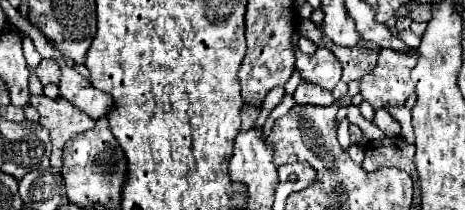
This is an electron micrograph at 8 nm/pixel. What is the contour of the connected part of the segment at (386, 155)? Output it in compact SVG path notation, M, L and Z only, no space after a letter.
M385 138L385 140L371 140L365 146L365 160L363 168L365 170L377 170L383 166L393 166L399 170L405 170L413 178L415 190L419 190L419 178L417 178L417 168L413 162L415 146L407 144L405 140L399 138Z

